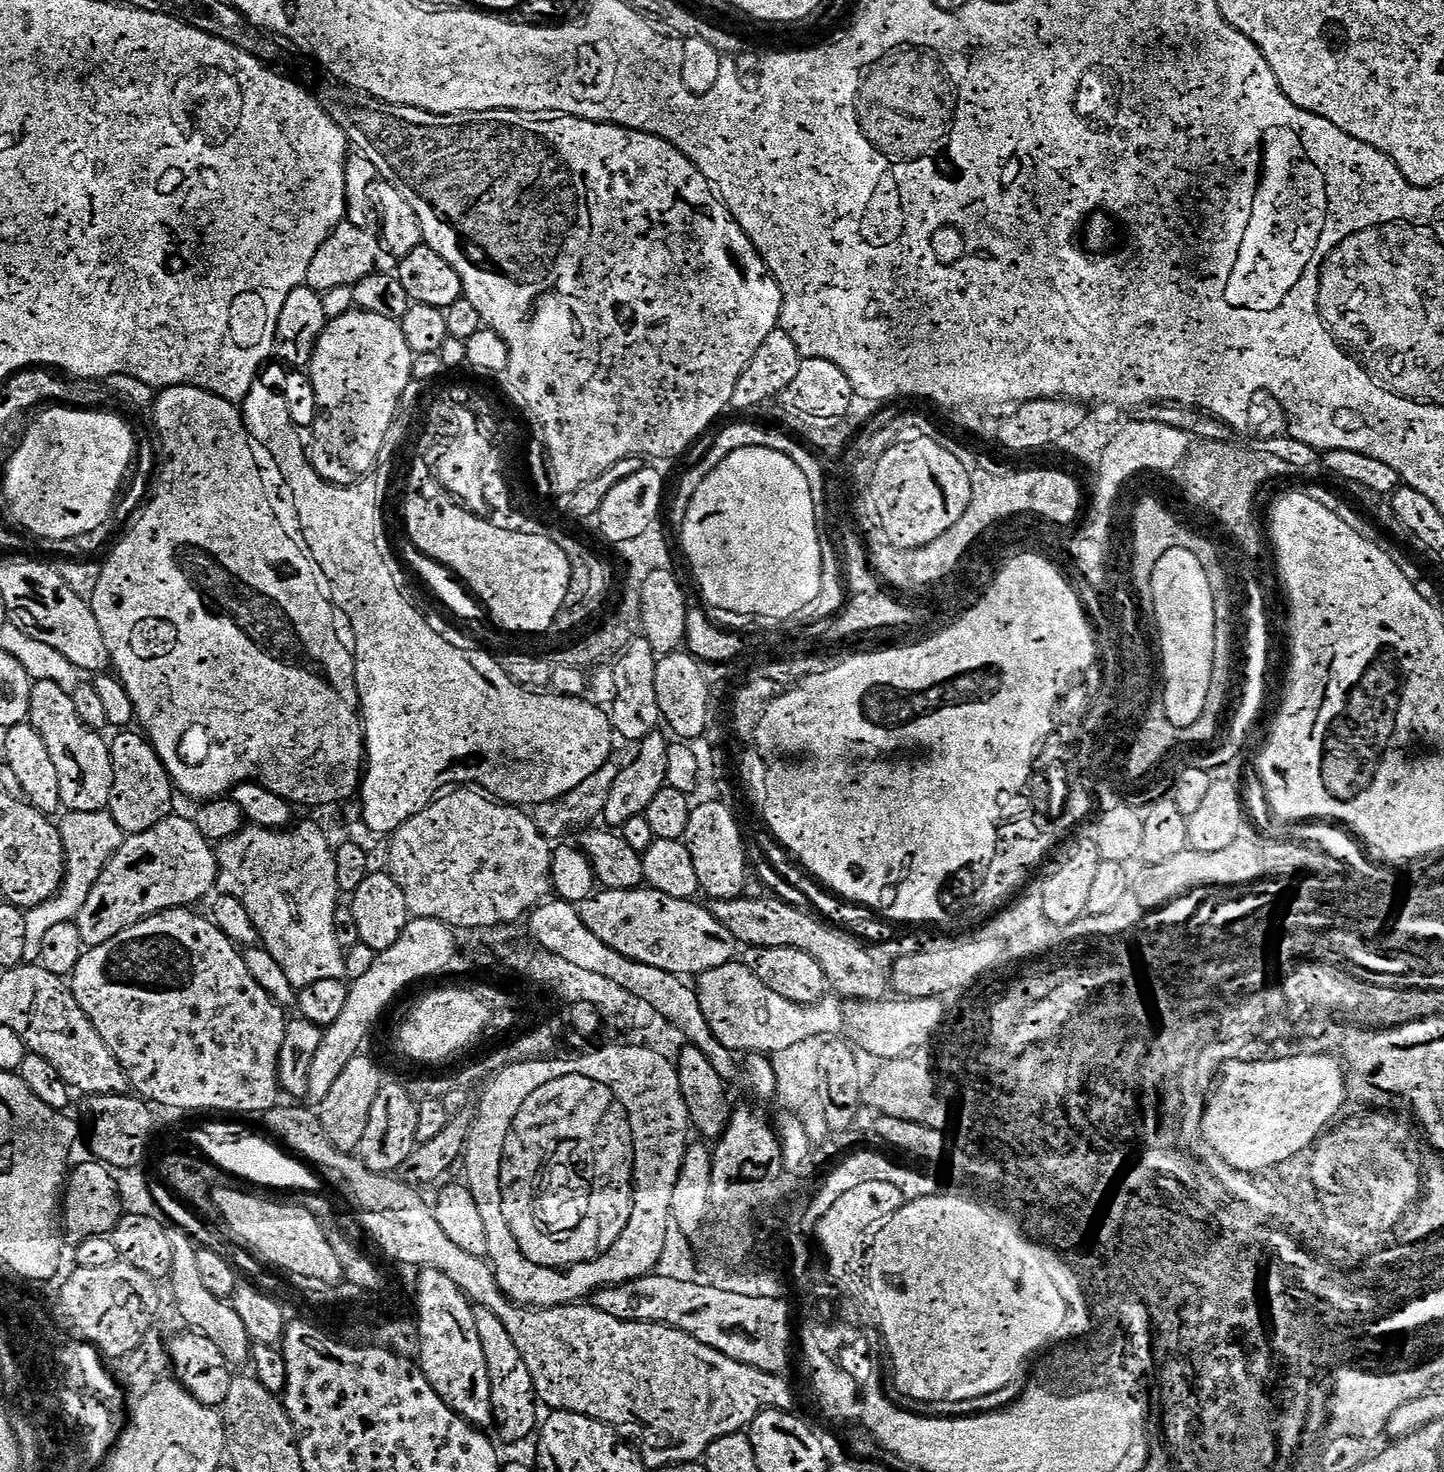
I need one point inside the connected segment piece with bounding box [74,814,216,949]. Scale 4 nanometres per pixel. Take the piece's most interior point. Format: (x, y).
(172, 865)

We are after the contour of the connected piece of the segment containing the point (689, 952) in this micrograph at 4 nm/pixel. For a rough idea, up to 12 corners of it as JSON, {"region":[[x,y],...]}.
{"region":[[597,891],[584,925],[618,954],[696,978],[737,959],[703,903]]}

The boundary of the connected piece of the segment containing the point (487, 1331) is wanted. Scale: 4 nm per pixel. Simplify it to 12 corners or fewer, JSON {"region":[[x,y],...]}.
{"region":[[474,1307],[494,1428],[508,1444],[538,1428],[534,1378],[491,1310]]}

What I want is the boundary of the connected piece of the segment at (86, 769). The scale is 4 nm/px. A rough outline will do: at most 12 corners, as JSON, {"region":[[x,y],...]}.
{"region":[[38,680],[28,720],[58,769],[61,805],[103,812],[112,749],[74,711],[72,694]]}

